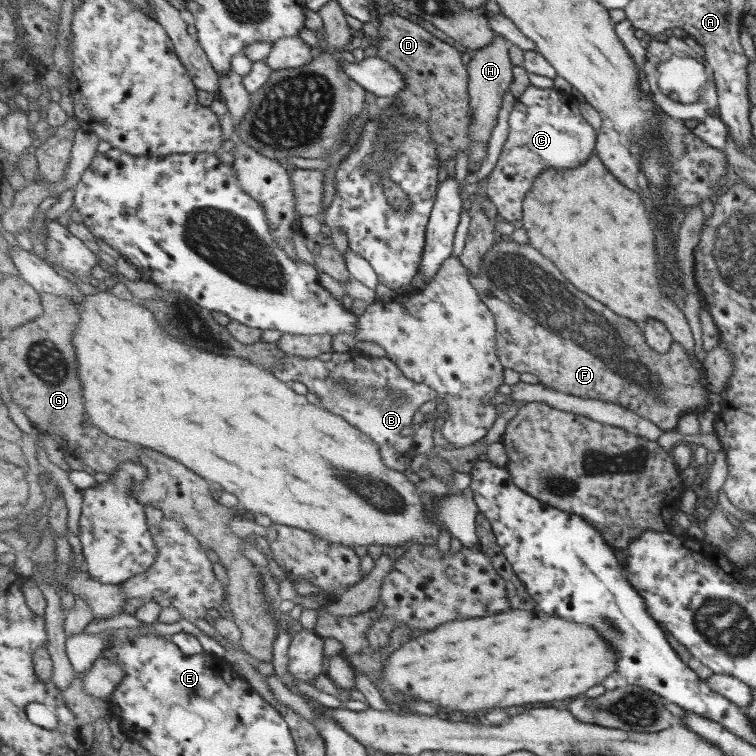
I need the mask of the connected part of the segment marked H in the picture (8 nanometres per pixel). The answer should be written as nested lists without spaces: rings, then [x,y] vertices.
[[[494,31],[494,40],[492,44],[485,46],[474,54],[474,57],[468,64],[470,71],[470,105],[471,115],[473,115],[473,124],[470,126],[471,150],[468,156],[482,162],[487,156],[487,146],[491,138],[491,130],[497,124],[497,114],[501,110],[501,104],[505,99],[505,92],[508,92],[511,82],[513,82],[513,66],[511,62],[510,42],[505,36]]]

